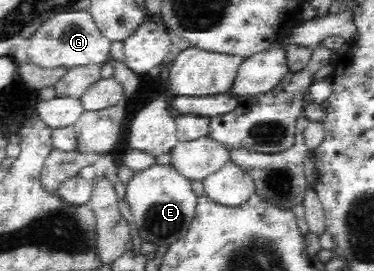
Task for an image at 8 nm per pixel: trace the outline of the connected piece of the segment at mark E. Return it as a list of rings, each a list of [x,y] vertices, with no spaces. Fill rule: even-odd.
[[[155,164],[146,170],[134,172],[132,179],[125,186],[125,198],[128,201],[132,216],[134,216],[139,237],[143,241],[154,243],[156,248],[168,247],[186,235],[195,215],[198,197],[191,188],[191,182],[182,177],[176,169],[170,165]]]

